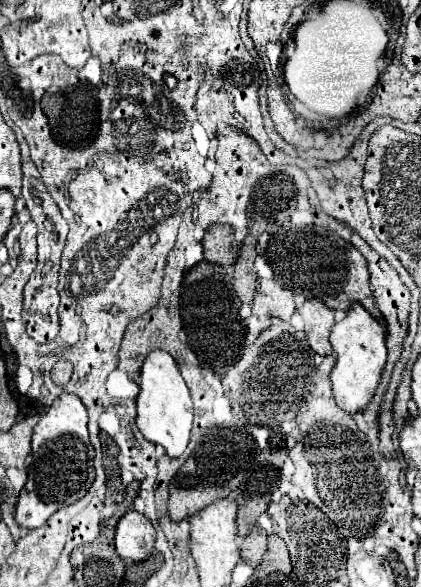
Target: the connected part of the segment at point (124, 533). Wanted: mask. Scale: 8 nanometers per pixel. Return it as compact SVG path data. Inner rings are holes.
M122 517L116 529L116 551L126 563L140 563L152 555L156 529L146 517Z

